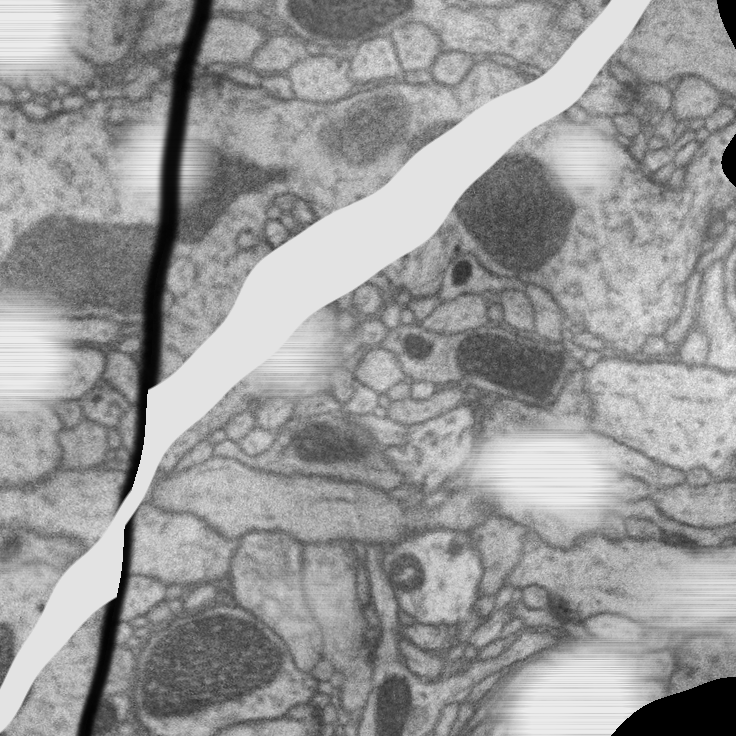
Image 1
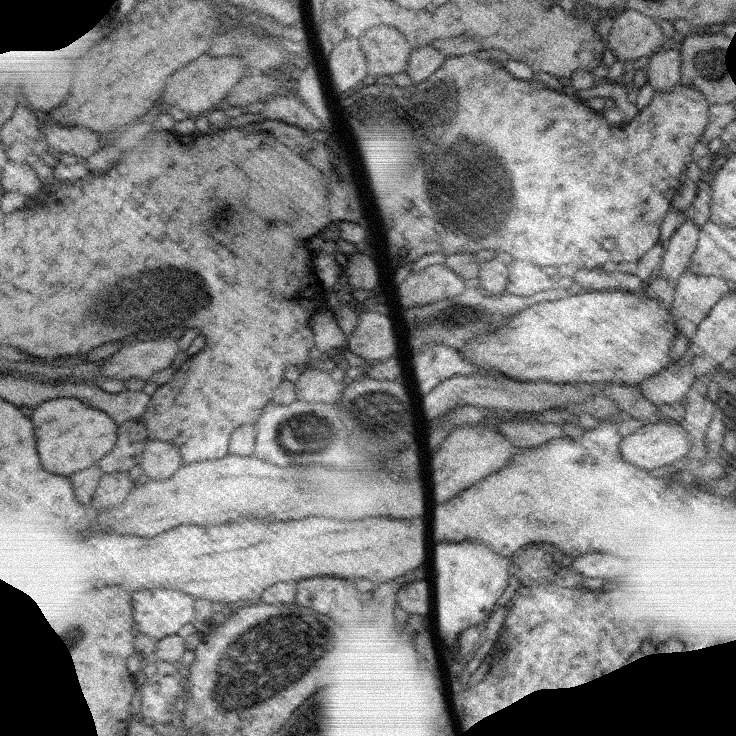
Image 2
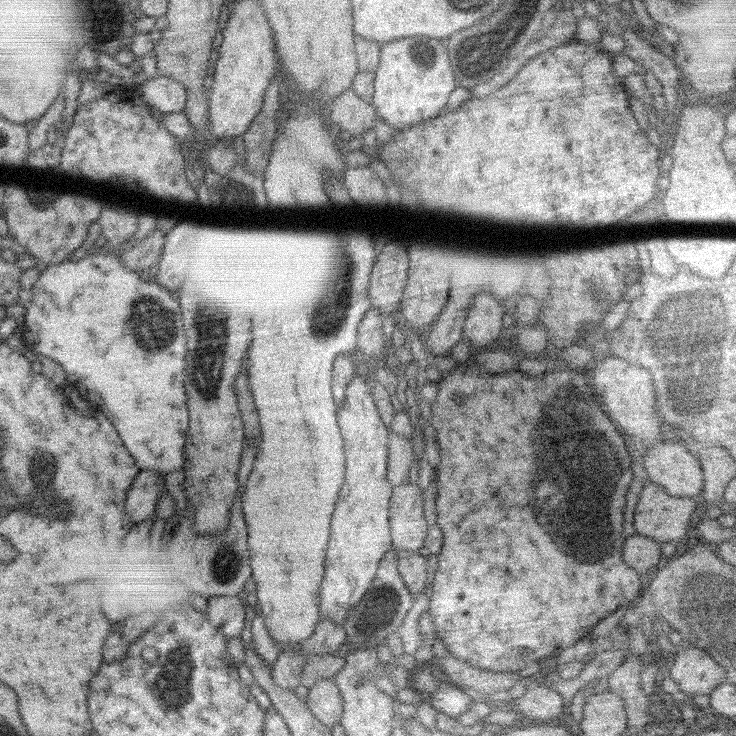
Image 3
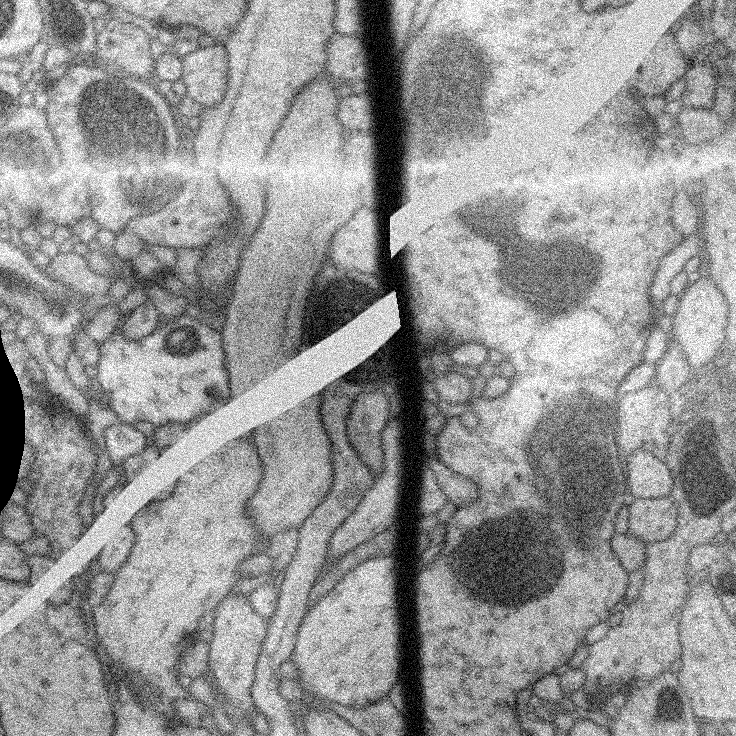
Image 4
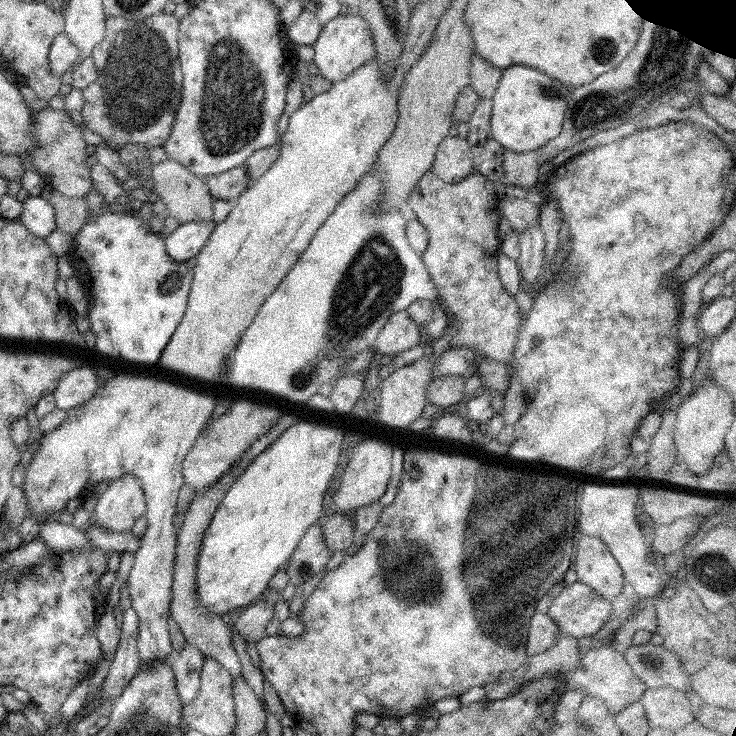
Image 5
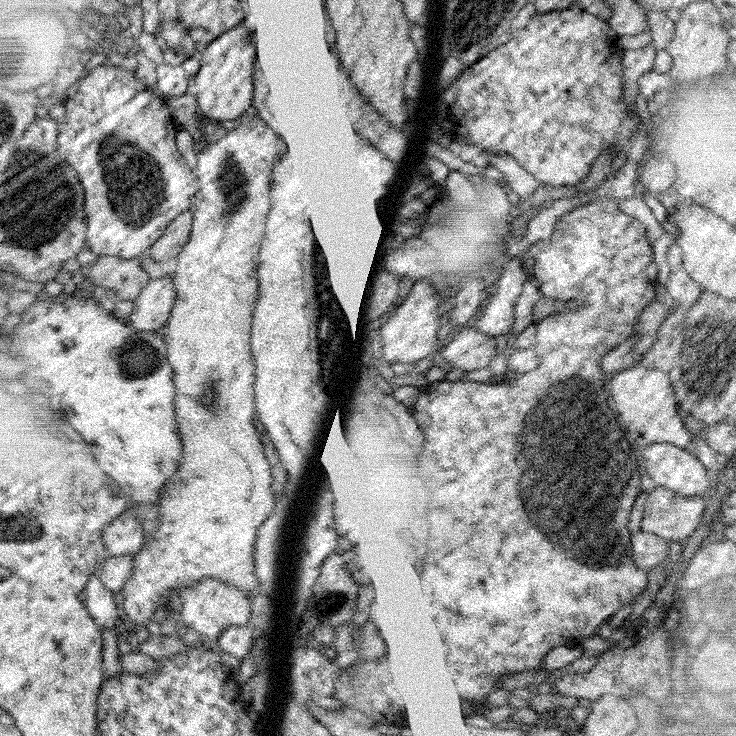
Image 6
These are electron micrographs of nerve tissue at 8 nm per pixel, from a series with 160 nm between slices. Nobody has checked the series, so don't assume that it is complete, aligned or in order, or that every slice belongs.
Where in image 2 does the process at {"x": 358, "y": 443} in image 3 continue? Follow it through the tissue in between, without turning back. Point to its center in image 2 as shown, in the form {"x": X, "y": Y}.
{"x": 607, "y": 337}

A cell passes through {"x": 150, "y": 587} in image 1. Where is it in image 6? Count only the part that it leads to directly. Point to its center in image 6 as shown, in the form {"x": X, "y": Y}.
{"x": 225, "y": 84}

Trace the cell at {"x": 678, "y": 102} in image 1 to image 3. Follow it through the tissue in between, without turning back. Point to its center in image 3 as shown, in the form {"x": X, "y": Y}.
{"x": 605, "y": 717}

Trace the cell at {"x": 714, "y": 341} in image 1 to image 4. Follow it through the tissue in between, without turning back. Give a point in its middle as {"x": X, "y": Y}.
{"x": 381, "y": 722}

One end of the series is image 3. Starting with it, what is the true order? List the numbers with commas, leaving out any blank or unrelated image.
3, 6, 5, 2, 4, 1

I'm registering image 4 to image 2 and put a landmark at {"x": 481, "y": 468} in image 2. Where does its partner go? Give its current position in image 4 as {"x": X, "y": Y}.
{"x": 286, "y": 467}

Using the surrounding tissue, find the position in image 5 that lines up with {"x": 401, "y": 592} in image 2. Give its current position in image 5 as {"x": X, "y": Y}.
{"x": 189, "y": 238}

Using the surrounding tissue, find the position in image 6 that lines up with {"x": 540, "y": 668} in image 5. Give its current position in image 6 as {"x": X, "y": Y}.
{"x": 661, "y": 575}

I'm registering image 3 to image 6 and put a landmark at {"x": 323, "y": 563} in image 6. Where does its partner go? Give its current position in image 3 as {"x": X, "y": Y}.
{"x": 381, "y": 555}

